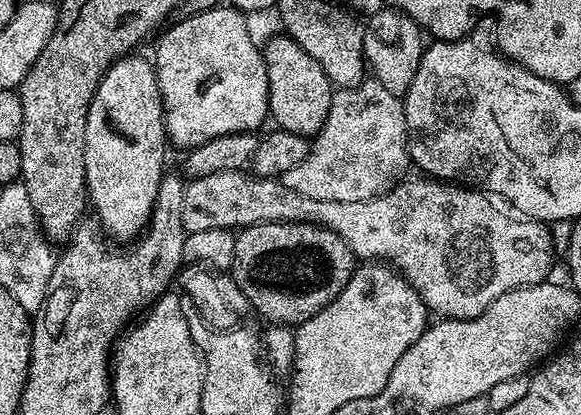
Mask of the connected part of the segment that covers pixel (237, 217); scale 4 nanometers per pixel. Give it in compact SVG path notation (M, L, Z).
M223 170L193 178L185 185L180 215L189 234L210 228L236 232L245 226L267 222L309 222L311 226L325 226L350 247L357 259L387 264L404 275L429 311L436 313L437 310L440 313L437 315L444 318L477 318L498 296L545 281L552 270L552 234L548 231L551 229L542 222L507 218L487 200L479 189L420 176L417 182L405 180L388 193L370 200L339 202L302 196L302 192L286 188L284 181L275 178L249 176L244 170Z

